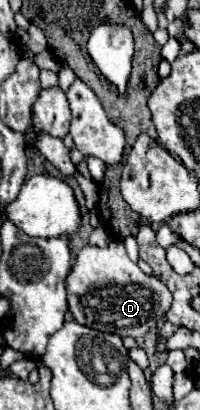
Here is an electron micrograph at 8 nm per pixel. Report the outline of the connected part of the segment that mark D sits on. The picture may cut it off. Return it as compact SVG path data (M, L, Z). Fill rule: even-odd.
M114 239L104 249L92 247L92 245L82 247L78 257L76 257L74 267L68 273L66 291L68 291L68 309L80 325L92 327L92 329L102 331L102 333L116 333L120 337L134 337L134 339L142 337L156 323L158 313L168 311L170 301L172 301L172 295L166 289L166 285L158 277L144 275L140 271L140 267L128 259L128 253L118 239Z

